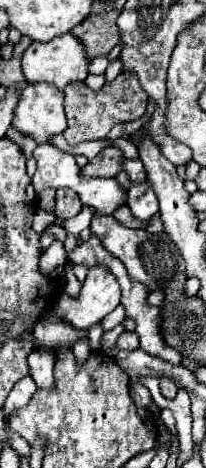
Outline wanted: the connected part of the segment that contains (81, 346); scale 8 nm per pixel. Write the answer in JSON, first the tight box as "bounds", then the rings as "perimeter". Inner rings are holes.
{"bounds":[73,337,91,363],"perimeter":[[[85,337],[85,339],[75,341],[75,345],[73,345],[73,353],[75,353],[75,357],[77,357],[77,363],[83,363],[83,361],[89,357],[89,353],[91,353],[89,339]]]}

